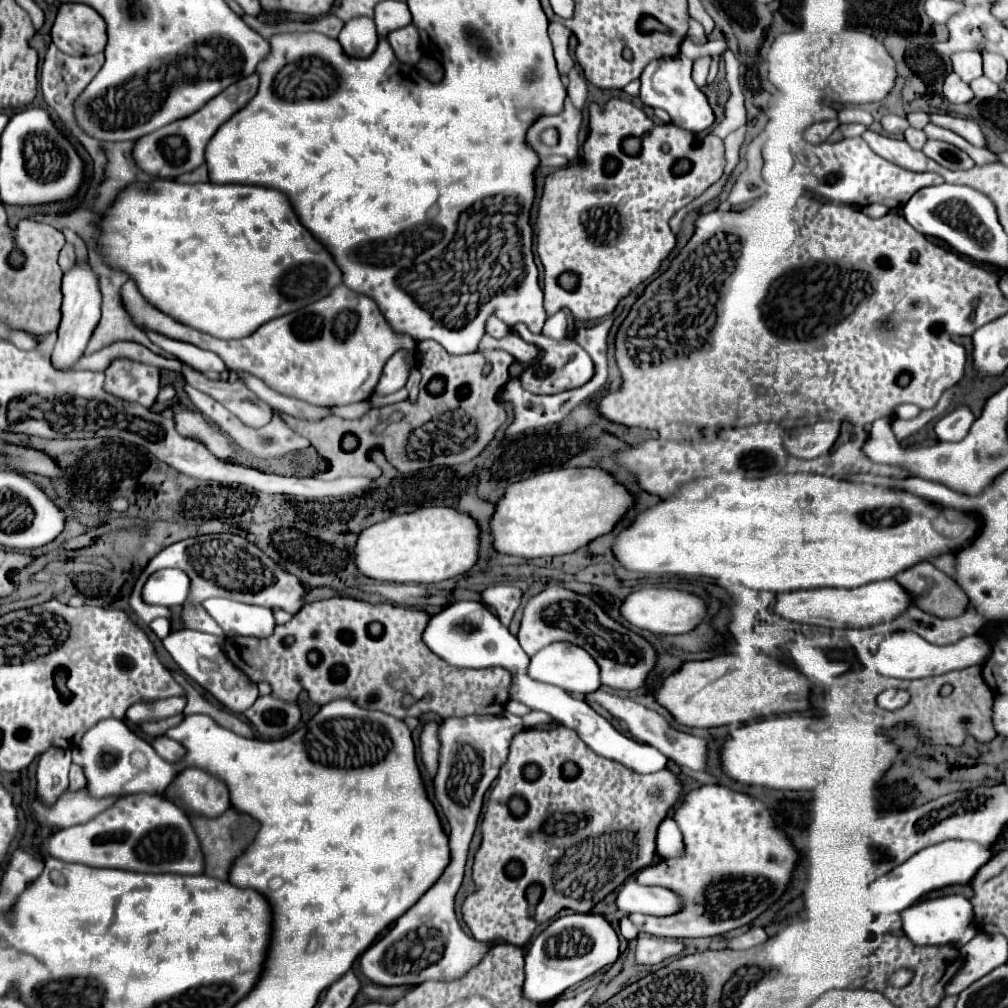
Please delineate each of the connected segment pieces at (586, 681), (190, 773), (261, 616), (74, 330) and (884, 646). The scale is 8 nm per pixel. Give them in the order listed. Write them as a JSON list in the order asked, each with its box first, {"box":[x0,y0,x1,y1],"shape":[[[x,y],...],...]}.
[{"box":[527,642,601,694],"shape":[[[555,642],[555,644],[549,644],[543,650],[539,650],[531,658],[527,674],[533,680],[553,684],[553,686],[563,688],[565,692],[575,692],[575,694],[587,694],[587,692],[591,694],[601,686],[599,668],[597,668],[595,660],[585,650],[581,650],[579,646],[573,646],[573,644],[567,644],[567,642]]]},{"box":[163,768,229,818],"shape":[[[197,768],[183,770],[165,788],[163,796],[167,800],[181,800],[193,816],[203,814],[205,818],[215,818],[215,814],[223,814],[223,810],[227,810],[229,806],[227,786]]]},{"box":[203,598,275,638],"shape":[[[209,598],[203,606],[227,636],[267,638],[275,628],[275,618],[269,608],[249,606],[227,598]]]},{"box":[51,264,101,370],"shape":[[[89,264],[73,266],[63,276],[63,308],[61,308],[61,324],[59,324],[59,340],[55,344],[51,364],[55,370],[69,370],[77,364],[77,360],[85,354],[85,348],[97,328],[101,318],[101,294],[97,286],[97,276],[93,274]]]},{"box":[875,630,991,678],"shape":[[[911,630],[903,632],[889,632],[883,642],[879,644],[879,650],[875,654],[875,666],[877,672],[891,678],[927,678],[945,674],[951,670],[961,670],[969,666],[984,664],[991,654],[991,646],[986,638],[980,634],[969,636],[959,640],[951,646],[935,646],[927,640],[919,638],[919,634]]]}]

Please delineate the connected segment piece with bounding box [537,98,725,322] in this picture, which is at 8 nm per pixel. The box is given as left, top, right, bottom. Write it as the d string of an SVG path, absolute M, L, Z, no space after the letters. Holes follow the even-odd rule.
M609 100L605 104L605 108L601 110L597 104L591 104L589 106L589 136L583 144L583 158L581 162L577 164L571 164L567 168L561 168L553 174L549 174L543 182L543 194L541 194L541 200L539 200L539 208L537 208L537 254L541 258L541 264L543 264L543 294L545 294L545 312L547 312L547 318L553 316L555 312L567 308L571 310L573 318L579 320L579 322L589 322L589 320L597 320L597 318L603 318L607 314L611 314L619 302L619 298L627 296L635 286L639 286L643 280L647 280L651 274L657 272L661 260L665 260L669 256L669 252L673 250L675 246L675 234L671 232L669 228L669 220L675 216L677 210L685 208L689 202L693 202L695 198L699 198L711 184L715 184L721 176L723 176L723 168L725 168L725 156L723 156L723 140L717 138L717 136L705 136L701 144L695 144L693 146L693 134L687 132L687 130L681 130L673 124L665 124L665 126L655 126L643 110L639 110L637 106L633 106L631 102L625 102L625 100ZM627 138L641 138L641 150L637 154L627 154L623 150L623 142ZM681 158L687 158L691 160L691 170L689 172L675 172L675 164L681 160ZM563 272L571 272L579 278L579 284L575 290L567 292L559 286L559 276Z

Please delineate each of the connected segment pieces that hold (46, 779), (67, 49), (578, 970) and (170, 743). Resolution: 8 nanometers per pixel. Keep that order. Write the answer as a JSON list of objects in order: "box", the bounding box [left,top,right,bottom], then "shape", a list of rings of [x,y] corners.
[{"box":[37,748,71,802],"shape":[[[49,748],[39,758],[37,766],[37,794],[43,802],[55,802],[61,792],[69,786],[69,766],[71,766],[71,752],[63,748]]]},{"box":[51,4,107,56],"shape":[[[61,4],[51,38],[69,56],[99,54],[107,44],[105,20],[87,4]]]},{"box":[523,914,619,1004],"shape":[[[571,914],[551,922],[525,952],[523,996],[543,1004],[561,996],[567,988],[593,976],[597,970],[615,964],[619,940],[611,924],[599,914]]]},{"box":[149,736,185,762],"shape":[[[157,736],[157,738],[153,738],[149,744],[151,744],[153,750],[155,750],[161,758],[165,758],[167,762],[179,760],[179,758],[183,756],[183,752],[185,752],[183,746],[179,746],[179,742],[175,742],[175,740],[167,738],[167,736]]]}]

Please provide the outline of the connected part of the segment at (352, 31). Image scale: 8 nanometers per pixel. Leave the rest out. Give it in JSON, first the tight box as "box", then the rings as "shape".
{"box":[339,18,377,58],"shape":[[[353,18],[353,20],[349,20],[339,34],[339,44],[343,46],[345,54],[351,56],[351,58],[371,56],[375,46],[377,46],[375,22],[371,18]]]}

